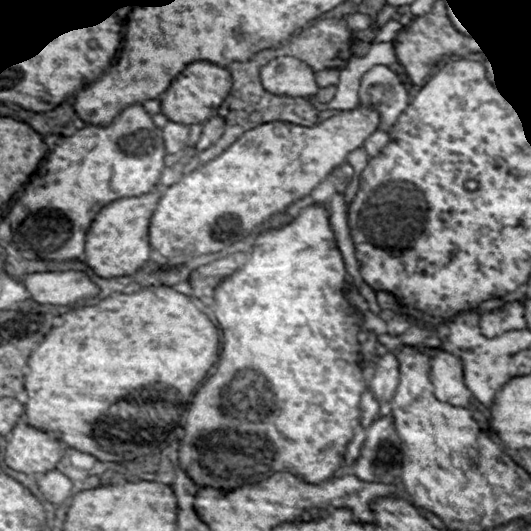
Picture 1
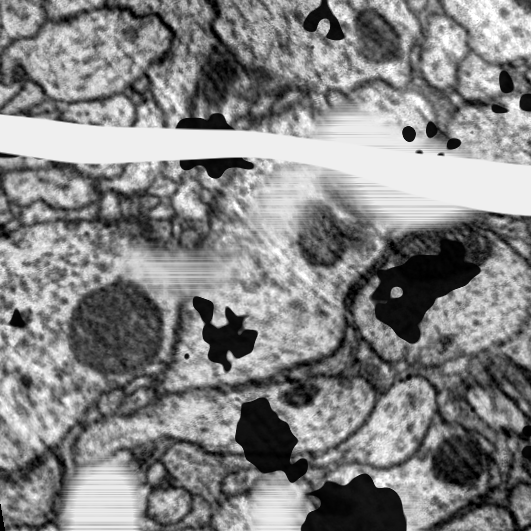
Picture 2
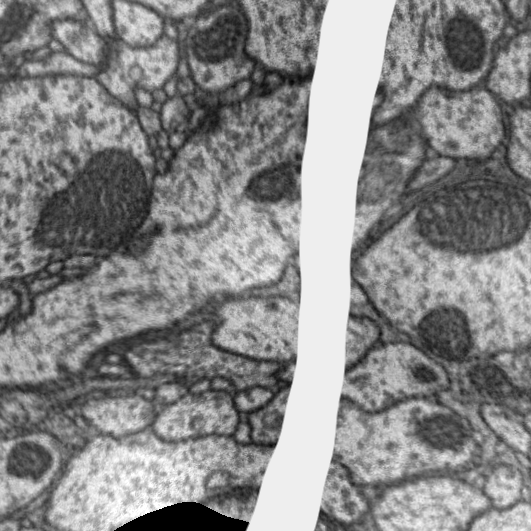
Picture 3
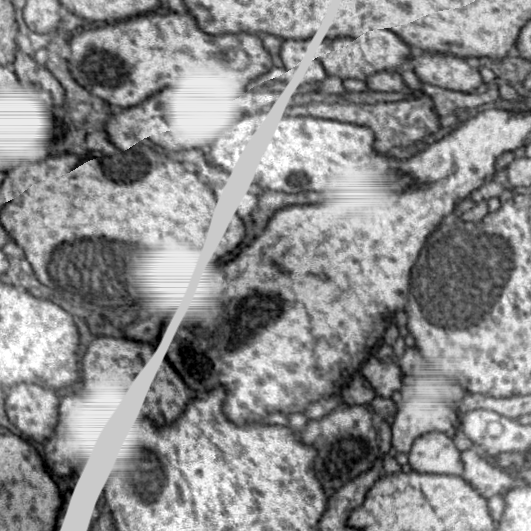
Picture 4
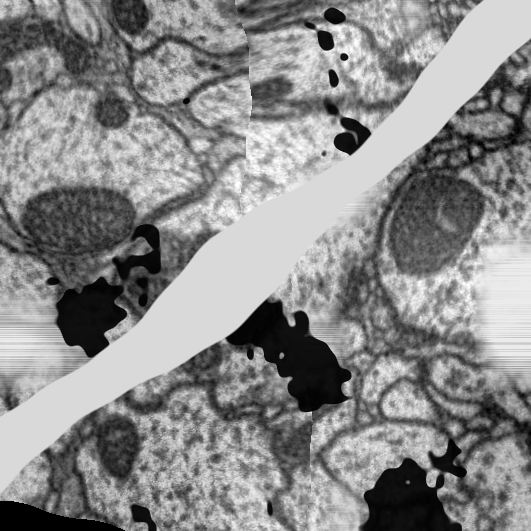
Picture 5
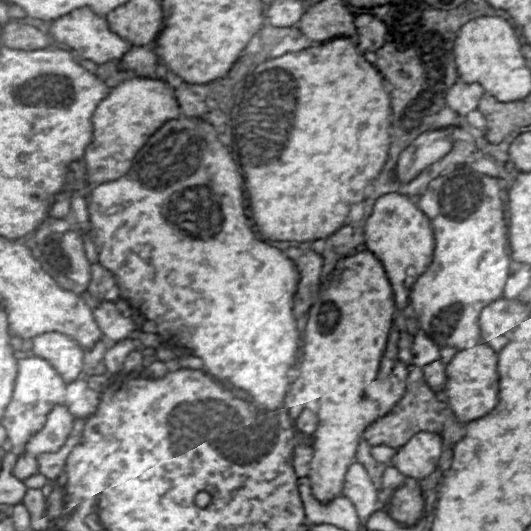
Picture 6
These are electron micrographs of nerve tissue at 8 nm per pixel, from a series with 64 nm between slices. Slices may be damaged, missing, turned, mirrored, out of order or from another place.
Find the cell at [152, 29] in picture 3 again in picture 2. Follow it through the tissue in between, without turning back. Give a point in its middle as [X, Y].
[111, 119]

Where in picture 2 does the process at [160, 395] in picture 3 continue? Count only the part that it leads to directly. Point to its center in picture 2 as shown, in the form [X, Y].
[237, 483]

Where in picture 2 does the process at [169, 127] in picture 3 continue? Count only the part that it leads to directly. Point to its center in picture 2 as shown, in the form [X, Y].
[185, 201]

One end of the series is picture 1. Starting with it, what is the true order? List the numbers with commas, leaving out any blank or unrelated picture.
1, 6, 2, 5, 4, 3

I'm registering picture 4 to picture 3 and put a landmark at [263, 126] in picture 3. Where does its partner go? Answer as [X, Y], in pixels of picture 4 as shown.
[281, 365]

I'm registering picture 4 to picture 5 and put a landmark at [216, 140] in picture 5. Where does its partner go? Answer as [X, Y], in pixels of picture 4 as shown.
[258, 194]

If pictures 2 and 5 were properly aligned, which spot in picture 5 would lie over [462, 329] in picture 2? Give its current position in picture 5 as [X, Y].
[90, 118]

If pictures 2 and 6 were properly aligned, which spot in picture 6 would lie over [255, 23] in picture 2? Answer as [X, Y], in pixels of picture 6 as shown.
[15, 201]

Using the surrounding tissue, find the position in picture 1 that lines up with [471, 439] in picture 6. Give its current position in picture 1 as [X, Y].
[232, 52]

